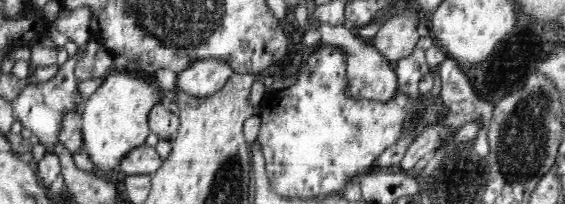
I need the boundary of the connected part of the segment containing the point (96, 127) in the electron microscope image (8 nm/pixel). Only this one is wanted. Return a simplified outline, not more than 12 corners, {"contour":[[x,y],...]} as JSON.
{"contour":[[113,68],[81,110],[85,153],[115,171],[146,143],[159,83]]}

